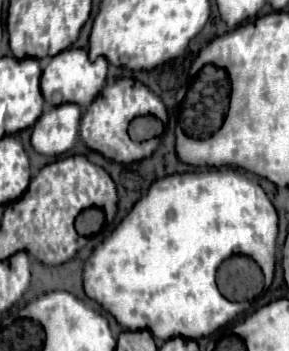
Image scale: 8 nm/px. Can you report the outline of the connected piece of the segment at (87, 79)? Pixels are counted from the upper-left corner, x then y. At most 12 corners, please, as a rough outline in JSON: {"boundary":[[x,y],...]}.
{"boundary":[[63,50],[43,70],[51,106],[87,108],[103,90],[107,60]]}

